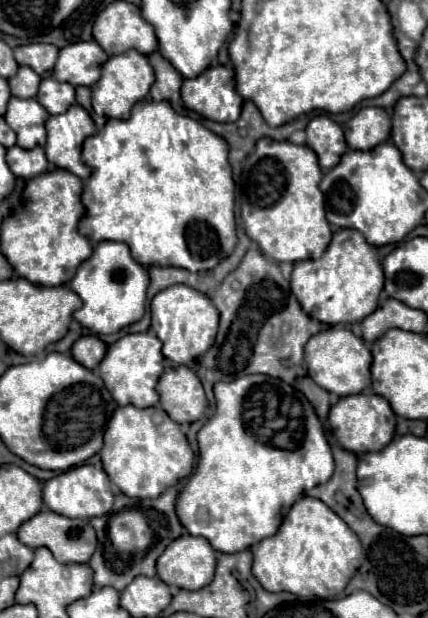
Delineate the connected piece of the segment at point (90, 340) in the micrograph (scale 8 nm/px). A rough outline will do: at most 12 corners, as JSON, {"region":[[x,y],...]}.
{"region":[[95,334],[81,336],[71,356],[95,370],[107,346]]}

